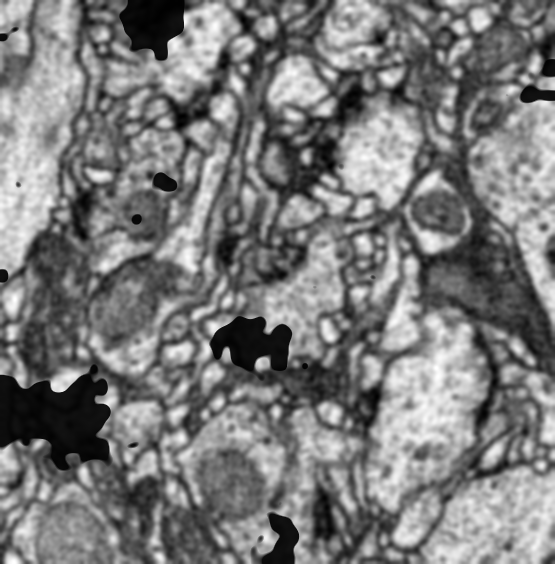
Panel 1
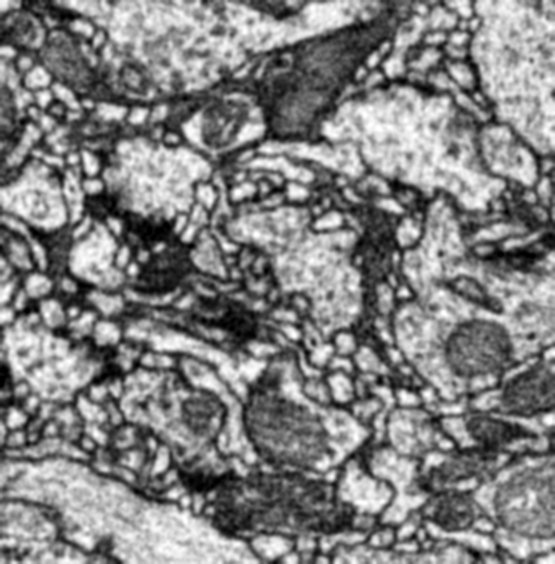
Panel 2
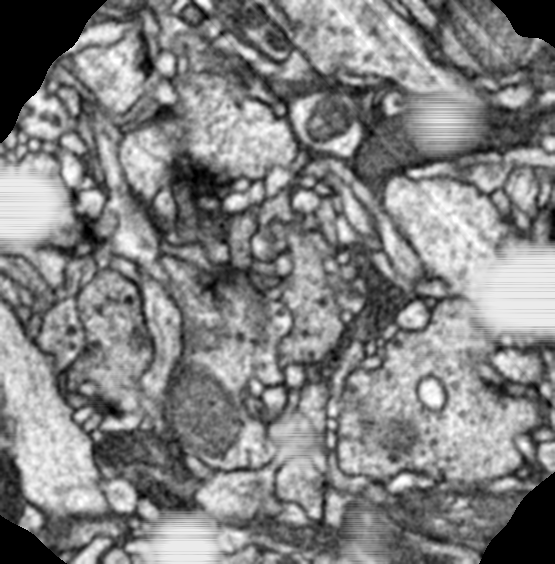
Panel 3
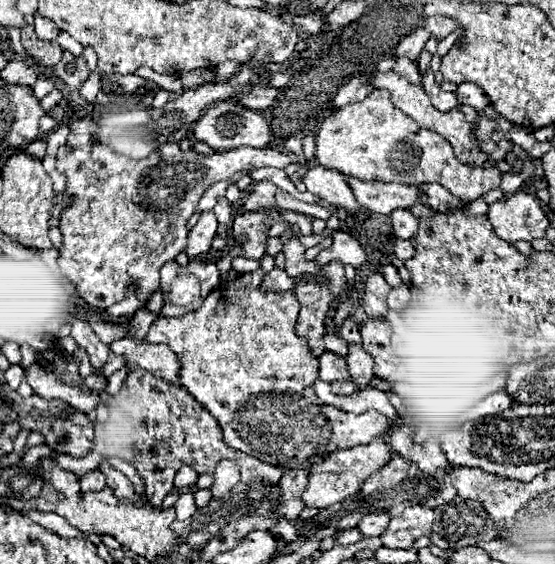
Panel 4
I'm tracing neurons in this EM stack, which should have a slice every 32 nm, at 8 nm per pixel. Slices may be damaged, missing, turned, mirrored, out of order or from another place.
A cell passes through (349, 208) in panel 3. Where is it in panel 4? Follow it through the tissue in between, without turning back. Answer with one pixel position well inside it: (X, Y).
(329, 184)

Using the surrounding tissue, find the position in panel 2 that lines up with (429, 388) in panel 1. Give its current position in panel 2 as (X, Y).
(397, 137)

